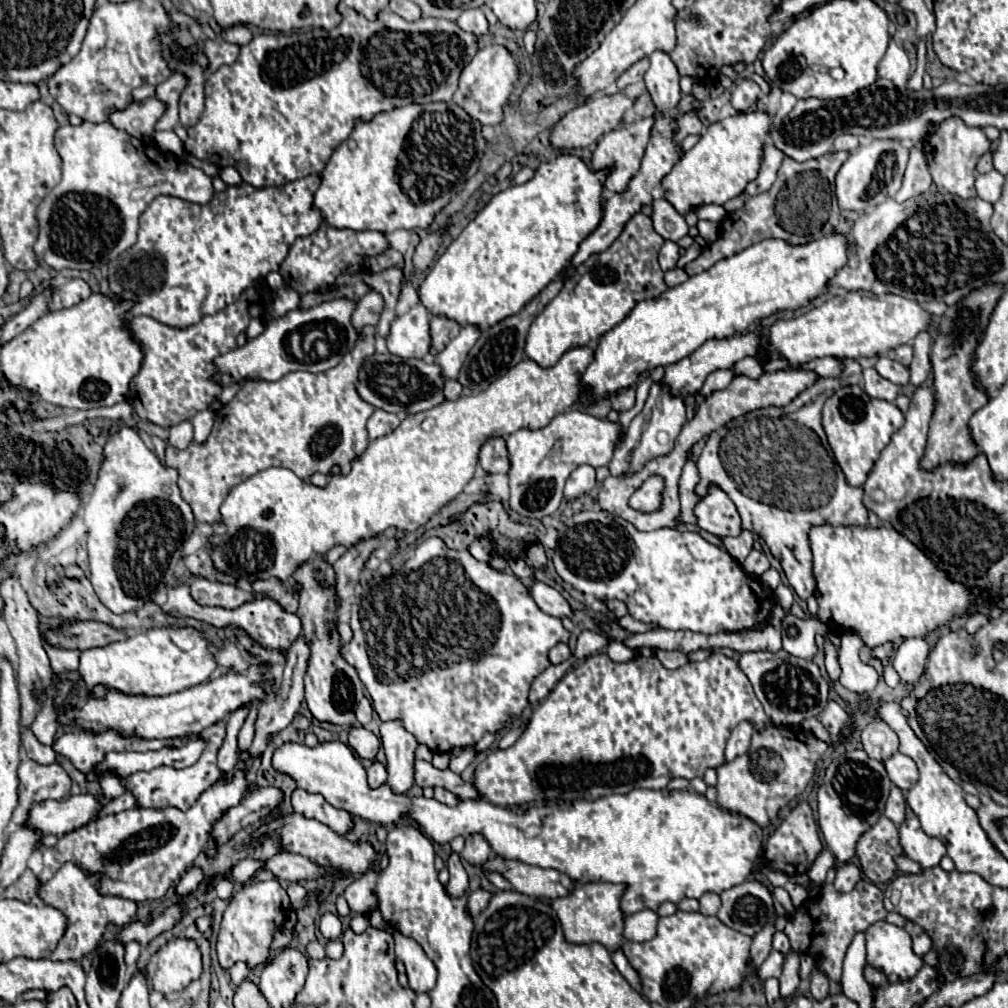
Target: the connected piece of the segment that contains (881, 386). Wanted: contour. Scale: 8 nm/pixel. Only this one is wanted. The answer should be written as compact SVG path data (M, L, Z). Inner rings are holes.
M866 368L864 370L864 390L870 398L880 398L880 400L886 400L886 402L894 402L898 392L900 392L900 386L878 376L878 372L874 368Z

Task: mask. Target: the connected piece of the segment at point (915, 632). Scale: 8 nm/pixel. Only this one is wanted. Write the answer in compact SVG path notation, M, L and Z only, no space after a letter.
M820 524L810 528L810 548L812 548L812 572L816 580L816 600L818 616L824 624L836 624L844 630L856 632L862 642L870 648L882 646L886 642L898 642L900 638L926 636L932 630L946 624L952 616L964 614L972 602L984 602L990 594L976 598L972 592L966 592L962 584L946 580L944 572L934 568L934 562L924 556L910 540L898 534L892 526L830 526Z

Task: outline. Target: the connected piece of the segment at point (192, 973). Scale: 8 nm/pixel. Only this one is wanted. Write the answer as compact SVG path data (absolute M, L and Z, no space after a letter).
M176 938L158 950L152 988L160 994L184 990L202 974L202 956L198 946L188 938Z

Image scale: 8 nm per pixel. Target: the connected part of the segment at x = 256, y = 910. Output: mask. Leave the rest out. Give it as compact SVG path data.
M276 878L266 880L266 882L254 882L254 884L244 884L240 890L234 892L222 924L220 924L220 932L218 932L218 944L216 944L216 952L218 952L218 962L224 970L232 968L236 962L244 962L250 970L264 966L270 962L270 954L272 954L272 940L274 934L278 930L276 924L276 912L282 906L282 898L284 898L286 890L278 884Z

